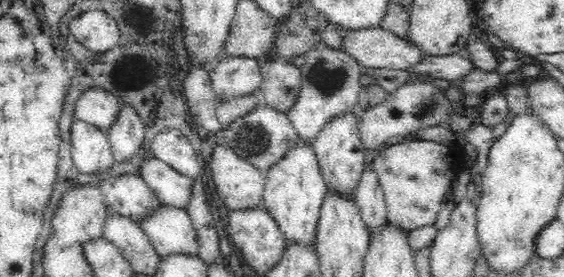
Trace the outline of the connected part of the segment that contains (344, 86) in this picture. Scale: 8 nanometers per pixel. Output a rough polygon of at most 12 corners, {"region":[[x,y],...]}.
{"region":[[322,43],[300,67],[286,115],[312,147],[325,125],[358,110],[363,68]]}

